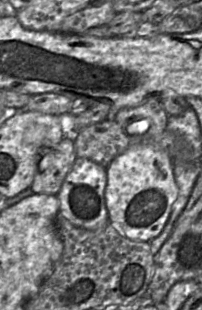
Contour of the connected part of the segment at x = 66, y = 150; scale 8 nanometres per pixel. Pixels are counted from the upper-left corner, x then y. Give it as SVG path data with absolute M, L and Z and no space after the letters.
M73 133L72 136L64 136L54 148L39 159L40 163L30 189L35 194L57 195L76 158Z

